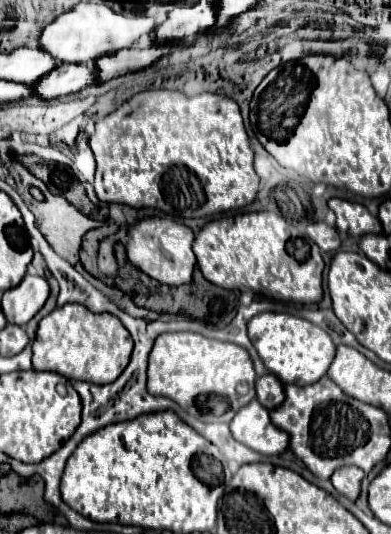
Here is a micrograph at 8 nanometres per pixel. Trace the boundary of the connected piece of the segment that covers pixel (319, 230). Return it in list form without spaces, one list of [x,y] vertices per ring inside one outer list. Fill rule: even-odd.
[[[312,222],[308,228],[306,228],[306,234],[324,250],[324,252],[330,252],[330,250],[338,250],[340,248],[340,236],[338,236],[338,230],[324,224],[324,222]]]

